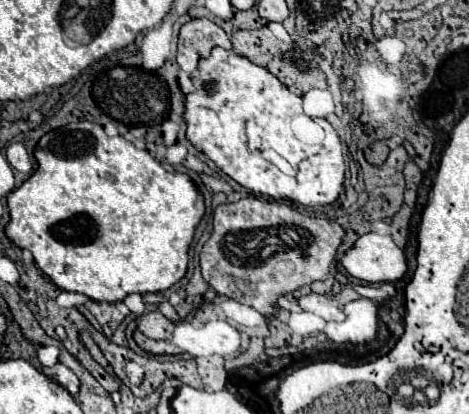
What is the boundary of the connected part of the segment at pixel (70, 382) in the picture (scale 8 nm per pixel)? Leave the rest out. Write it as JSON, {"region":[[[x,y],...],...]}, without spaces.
{"region":[[[57,363],[53,367],[43,367],[43,373],[45,375],[51,375],[59,385],[63,385],[71,395],[77,395],[79,393],[79,379],[75,377],[75,373],[65,367],[63,363]]]}

